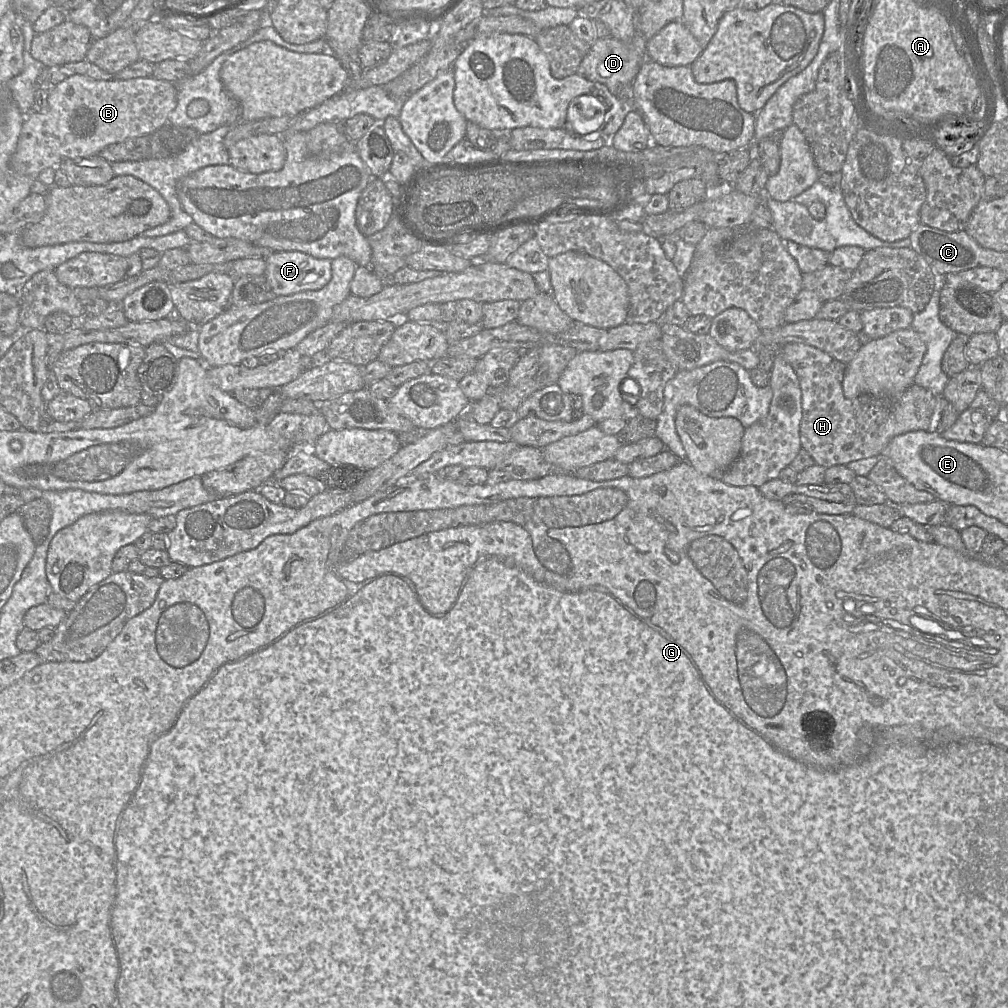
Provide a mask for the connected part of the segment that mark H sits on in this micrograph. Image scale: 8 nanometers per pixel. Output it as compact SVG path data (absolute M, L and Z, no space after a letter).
M791 342L780 347L799 380L802 397L800 442L815 463L825 468L879 456L890 439L911 431L928 431L937 397L912 384L891 396L861 394L846 398L842 382L846 364L813 346Z

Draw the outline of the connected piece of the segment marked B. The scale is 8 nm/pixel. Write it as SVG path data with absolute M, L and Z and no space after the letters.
M75 74L51 87L46 112L29 112L25 115L16 149L9 160L10 169L18 175L37 179L39 173L58 166L63 159L98 155L110 144L152 134L168 123L168 115L177 105L175 83L152 76L127 80L95 80Z

